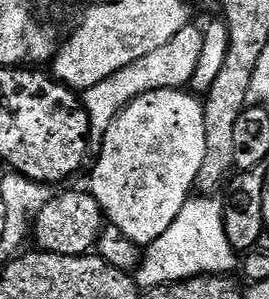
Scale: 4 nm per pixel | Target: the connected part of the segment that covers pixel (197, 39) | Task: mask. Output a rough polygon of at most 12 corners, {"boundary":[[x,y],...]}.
{"boundary":[[202,27],[84,91],[94,135],[152,90],[188,87],[203,56]]}

